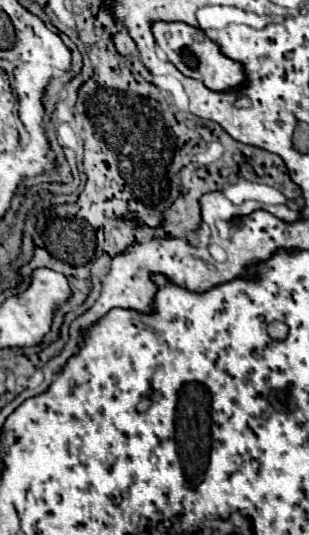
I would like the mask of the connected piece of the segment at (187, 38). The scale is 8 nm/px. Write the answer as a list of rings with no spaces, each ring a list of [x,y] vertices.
[[[153,22],[151,24],[151,32],[153,38],[157,42],[157,46],[167,54],[167,60],[173,62],[185,76],[203,80],[209,88],[213,90],[239,90],[241,84],[245,82],[245,74],[241,70],[241,64],[225,58],[219,48],[195,26],[189,26],[185,22]]]

